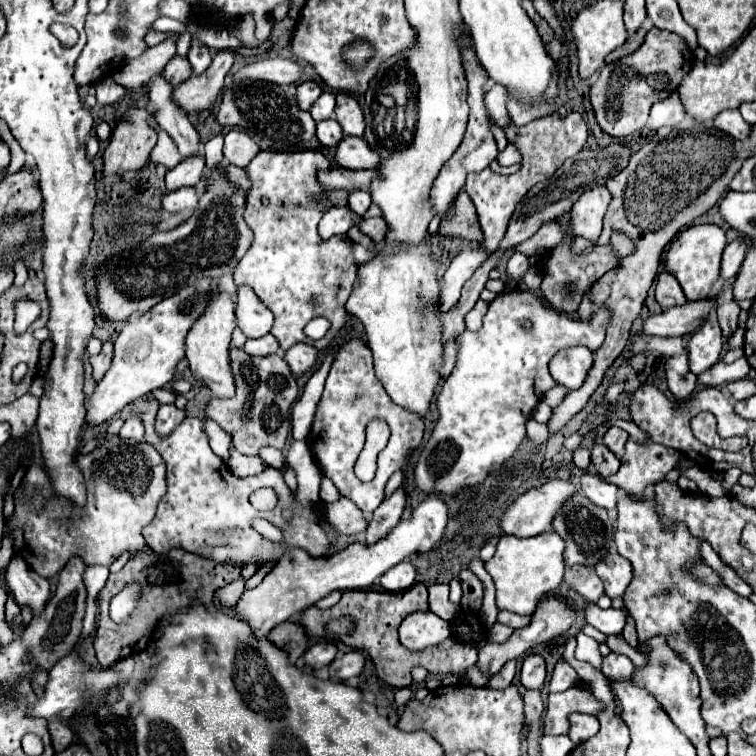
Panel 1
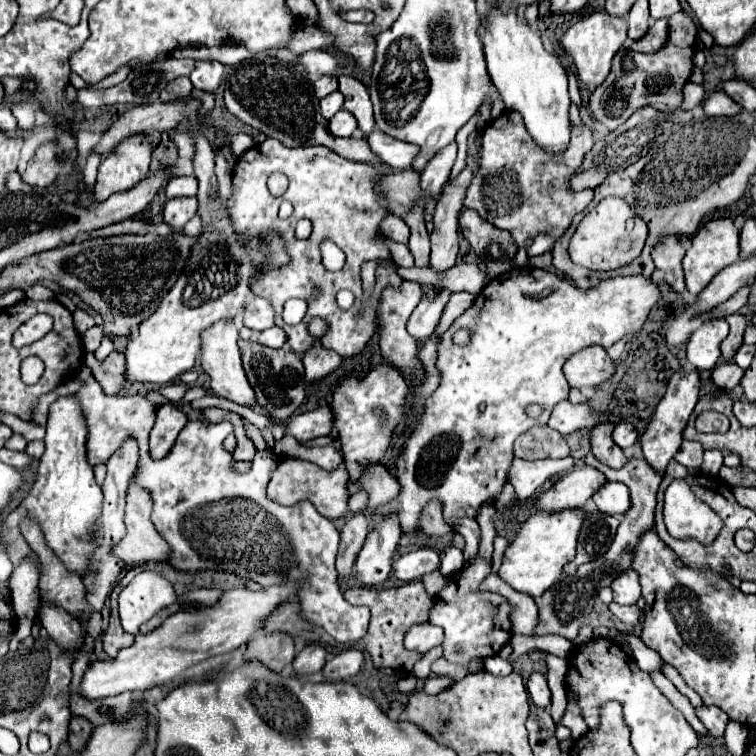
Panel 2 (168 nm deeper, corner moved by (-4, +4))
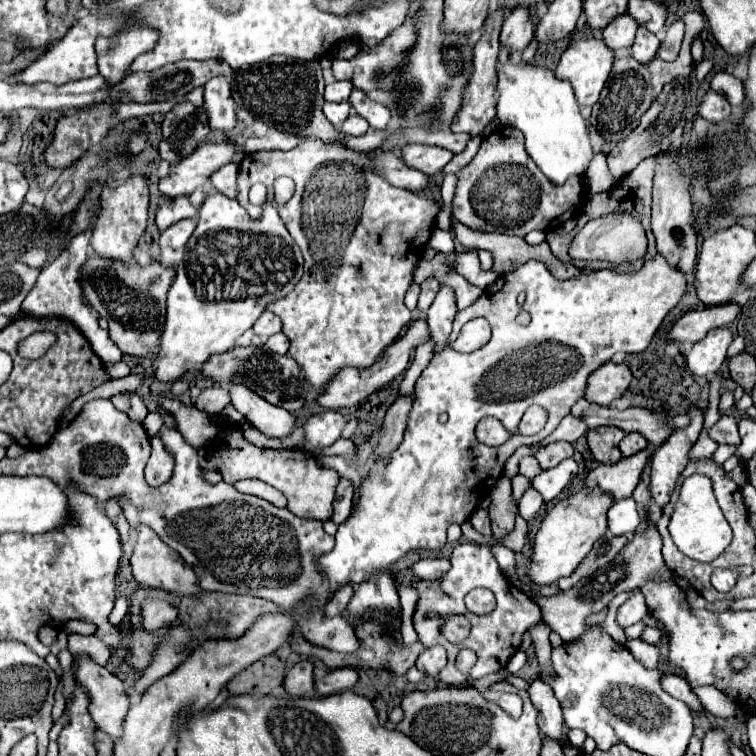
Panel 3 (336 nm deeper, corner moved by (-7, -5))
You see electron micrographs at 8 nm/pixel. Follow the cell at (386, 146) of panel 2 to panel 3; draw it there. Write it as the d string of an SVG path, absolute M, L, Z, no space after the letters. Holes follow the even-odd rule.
M423 144L403 146L399 156L409 168L415 168L427 176L441 172L443 166L453 158L453 154L449 150L443 150L437 146L423 146Z

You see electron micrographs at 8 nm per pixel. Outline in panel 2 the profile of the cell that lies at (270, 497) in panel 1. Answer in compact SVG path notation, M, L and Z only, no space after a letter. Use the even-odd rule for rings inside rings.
M278 457L278 465L274 467L274 473L270 473L270 483L268 483L268 497L282 503L282 505L294 505L300 501L310 501L320 515L326 519L338 519L346 515L348 509L348 493L346 493L346 481L348 481L348 471L346 463L340 463L336 469L328 471L322 469L310 461L304 459L294 459L294 457Z

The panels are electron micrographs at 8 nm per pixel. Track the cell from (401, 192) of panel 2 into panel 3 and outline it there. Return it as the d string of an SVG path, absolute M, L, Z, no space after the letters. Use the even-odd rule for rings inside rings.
M457 220L453 222L453 232L455 232L455 236L459 238L459 242L461 242L465 248L469 248L469 250L487 250L487 252L491 252L491 254L493 254L493 268L491 268L491 270L493 270L497 276L515 272L517 268L521 268L521 266L523 266L525 262L529 262L529 260L543 262L543 264L549 268L549 272L551 272L557 280L567 280L567 278L573 278L573 276L579 276L579 274L581 274L579 268L569 266L569 264L561 264L561 262L551 254L547 242L541 242L539 246L529 246L529 244L527 244L523 238L519 238L519 236L507 236L507 234L497 234L497 232L473 230L473 228L469 228L469 226L457 222Z

